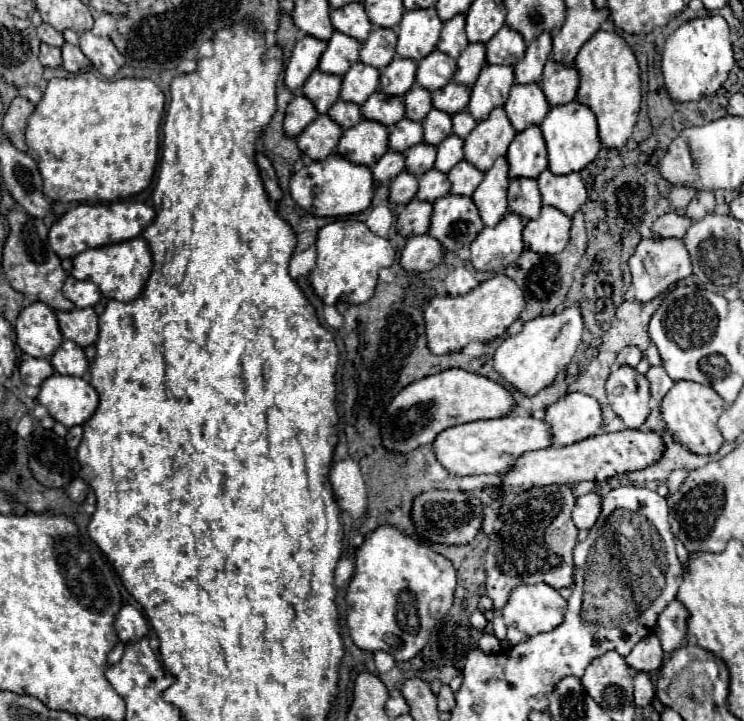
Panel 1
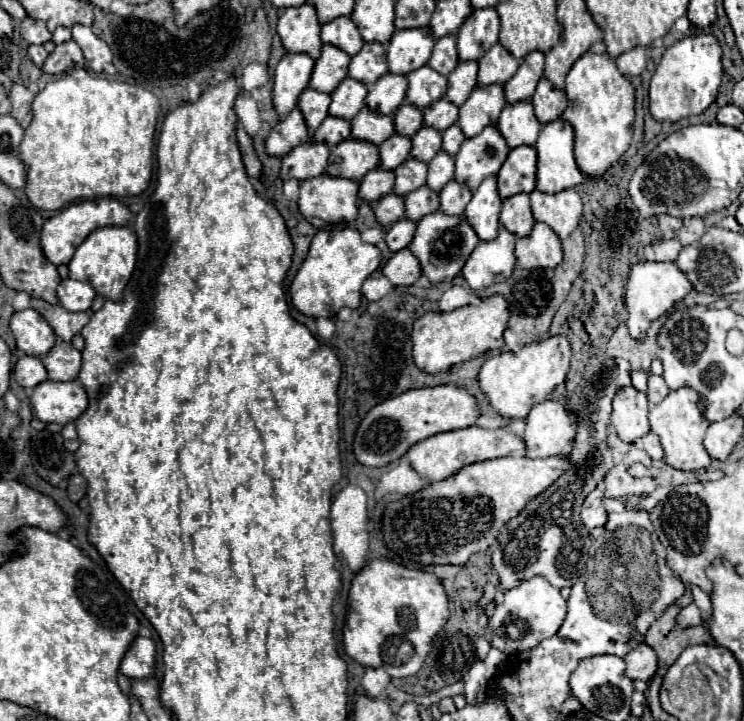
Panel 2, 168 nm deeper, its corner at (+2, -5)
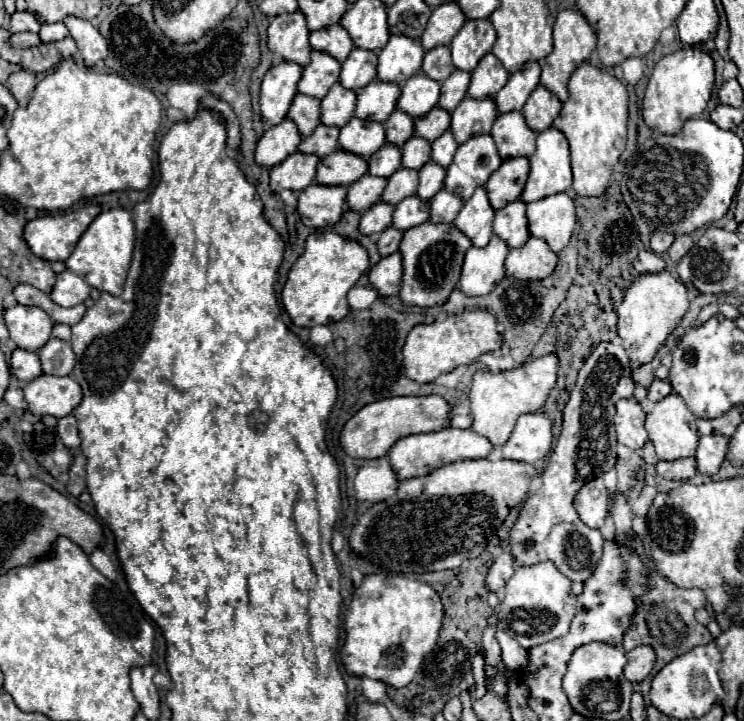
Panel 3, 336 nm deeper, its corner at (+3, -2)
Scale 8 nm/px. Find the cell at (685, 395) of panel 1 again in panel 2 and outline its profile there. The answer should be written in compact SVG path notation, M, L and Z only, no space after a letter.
M679 388L675 392L669 392L669 396L653 406L649 412L649 424L655 434L661 438L661 446L665 450L665 462L679 470L701 470L711 464L713 458L709 458L709 452L703 446L705 432L709 428L709 420L703 414L703 398L695 390Z

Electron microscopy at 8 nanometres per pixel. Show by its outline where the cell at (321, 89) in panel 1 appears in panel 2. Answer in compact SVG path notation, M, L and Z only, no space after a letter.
M307 88L303 90L303 94L299 96L299 110L305 116L305 122L309 126L309 134L317 132L317 126L327 118L327 110L329 110L329 102L331 102L331 94Z

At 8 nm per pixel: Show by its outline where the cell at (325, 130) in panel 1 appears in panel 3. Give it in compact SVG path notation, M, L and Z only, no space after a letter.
M300 151L292 153L284 163L270 169L270 189L274 193L280 193L284 189L302 191L304 187L312 185L316 177L316 165L316 155L306 155Z

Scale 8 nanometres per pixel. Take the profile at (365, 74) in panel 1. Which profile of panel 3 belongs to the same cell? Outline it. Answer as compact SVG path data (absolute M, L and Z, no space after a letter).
M336 83L320 103L320 119L322 123L328 123L328 127L344 127L344 123L348 123L348 119L354 115L354 107L356 93Z

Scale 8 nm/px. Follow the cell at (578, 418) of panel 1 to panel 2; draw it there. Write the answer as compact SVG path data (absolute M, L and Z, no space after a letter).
M557 400L541 402L533 406L527 416L527 428L523 434L523 440L527 444L527 458L547 458L561 454L575 440L575 434L577 434L577 422L561 402Z

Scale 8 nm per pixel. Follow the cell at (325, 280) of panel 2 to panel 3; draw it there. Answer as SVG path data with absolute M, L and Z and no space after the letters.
M314 231L308 235L304 253L292 265L282 289L282 305L292 323L296 327L314 327L344 319L350 311L346 293L368 267L368 253L360 243L344 239L334 231Z

